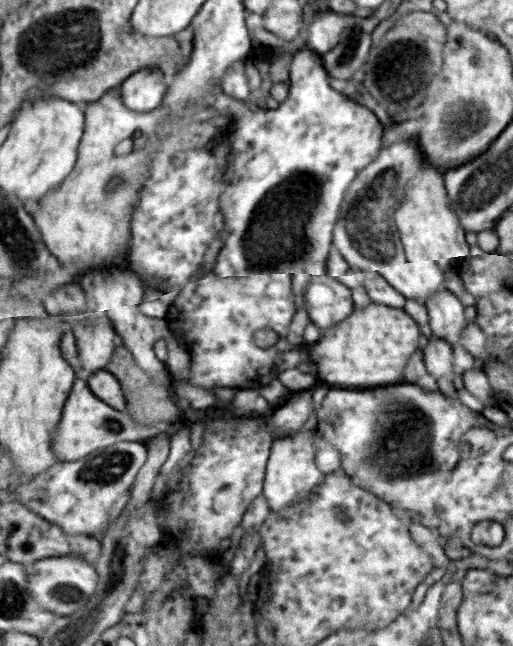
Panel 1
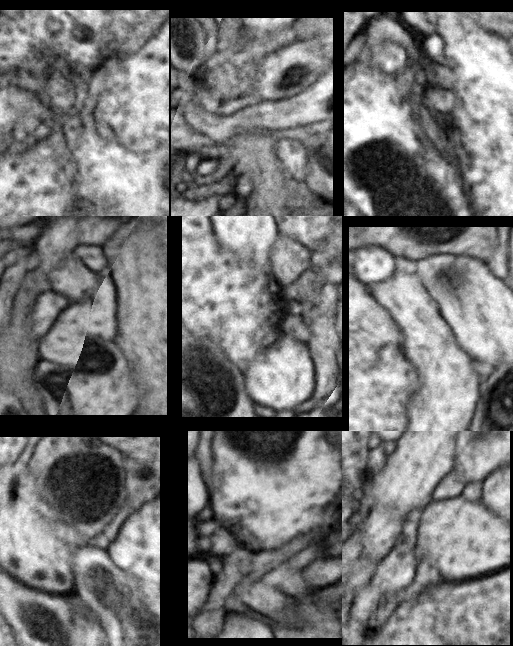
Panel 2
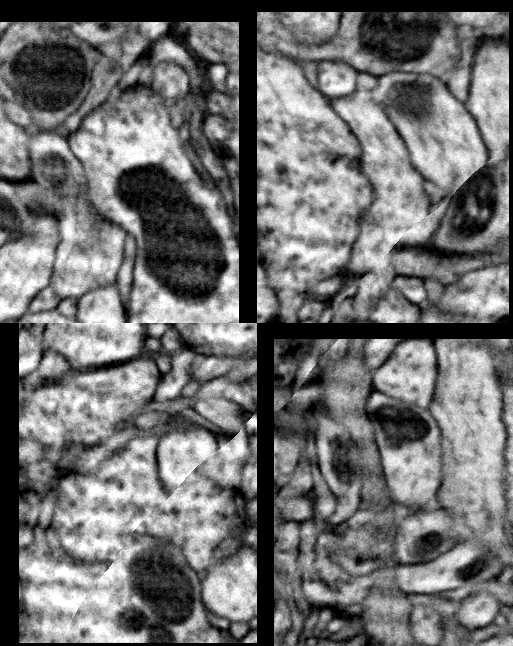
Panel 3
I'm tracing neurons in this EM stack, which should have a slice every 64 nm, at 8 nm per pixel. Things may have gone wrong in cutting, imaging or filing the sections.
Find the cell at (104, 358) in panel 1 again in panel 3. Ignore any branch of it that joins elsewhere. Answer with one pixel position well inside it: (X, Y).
(393, 314)

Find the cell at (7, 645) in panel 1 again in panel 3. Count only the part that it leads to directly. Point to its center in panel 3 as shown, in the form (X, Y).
(477, 611)

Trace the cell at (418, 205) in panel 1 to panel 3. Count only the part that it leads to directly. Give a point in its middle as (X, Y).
(2, 291)

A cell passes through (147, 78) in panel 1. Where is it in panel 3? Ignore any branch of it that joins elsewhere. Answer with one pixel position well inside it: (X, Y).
(336, 81)

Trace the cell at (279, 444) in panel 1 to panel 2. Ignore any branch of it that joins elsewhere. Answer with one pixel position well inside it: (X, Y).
(242, 220)

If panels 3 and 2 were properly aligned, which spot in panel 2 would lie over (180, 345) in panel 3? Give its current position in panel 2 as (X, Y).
(229, 543)

